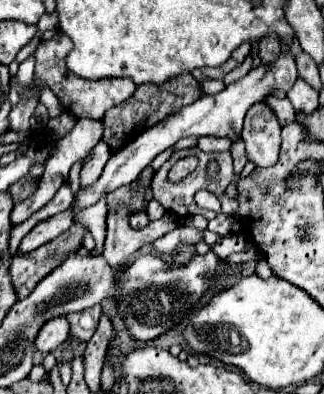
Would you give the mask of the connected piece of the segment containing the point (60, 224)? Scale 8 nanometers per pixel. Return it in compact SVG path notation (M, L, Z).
M286 52L286 54L282 54L274 64L268 64L268 66L260 64L256 70L250 70L242 80L226 86L222 92L218 92L218 94L214 94L214 96L202 96L202 98L196 100L194 104L190 104L190 106L182 108L180 112L172 114L168 120L162 120L160 124L144 130L144 132L142 132L140 136L136 136L130 144L126 144L120 152L116 152L116 154L110 156L110 160L108 160L102 176L100 176L92 186L80 188L80 192L74 196L74 202L72 202L72 206L70 206L68 210L64 210L64 212L60 212L60 214L44 220L44 222L38 222L38 224L24 236L24 240L20 242L18 252L22 252L22 254L32 252L34 248L38 248L38 246L54 240L54 238L60 236L62 232L66 232L66 228L70 228L70 224L72 224L72 220L74 220L74 214L76 214L78 210L84 210L84 208L88 208L88 206L94 206L104 194L110 194L110 192L114 192L116 188L120 188L120 186L124 186L124 184L132 184L132 182L138 178L138 174L140 174L146 166L150 166L150 162L152 162L158 154L162 154L164 150L172 148L178 140L188 138L188 136L198 136L198 138L200 138L200 136L218 136L218 138L230 138L230 140L234 140L234 142L240 140L240 138L242 138L242 120L244 120L246 110L248 110L252 104L262 102L262 100L264 100L272 90L276 90L276 88L288 92L288 90L294 86L296 78L298 78L298 74L296 74L294 56Z

